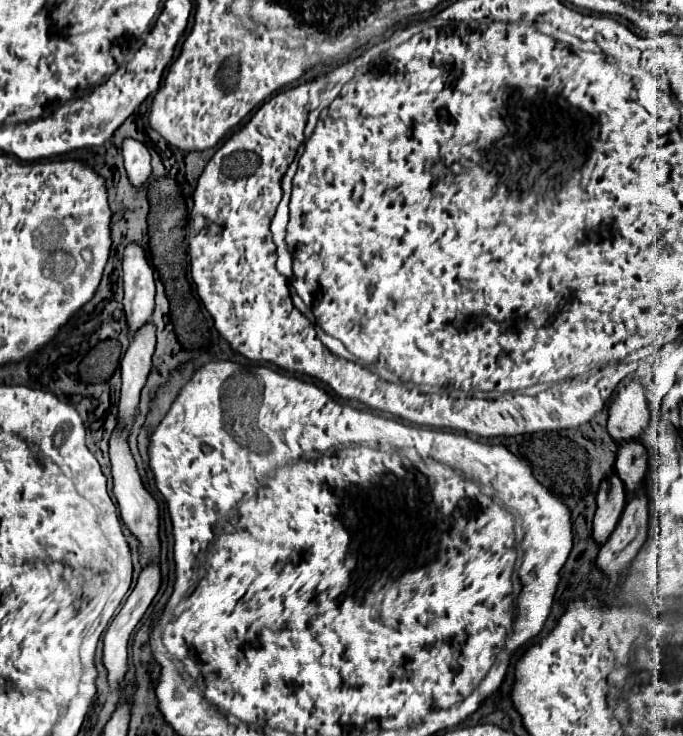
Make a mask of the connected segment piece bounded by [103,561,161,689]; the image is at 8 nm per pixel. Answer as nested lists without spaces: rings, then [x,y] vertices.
[[[159,561],[155,563],[147,563],[143,567],[143,571],[139,573],[139,579],[137,579],[137,585],[135,589],[131,591],[131,595],[127,597],[125,605],[121,607],[121,611],[117,613],[117,617],[113,617],[113,621],[109,623],[107,631],[105,631],[105,637],[103,637],[103,659],[105,659],[105,667],[109,671],[109,685],[111,689],[117,689],[119,683],[123,681],[125,673],[127,673],[127,659],[129,659],[129,639],[131,635],[135,633],[139,621],[143,619],[143,615],[147,613],[149,605],[153,603],[155,595],[159,593],[161,589],[161,567],[159,567]]]

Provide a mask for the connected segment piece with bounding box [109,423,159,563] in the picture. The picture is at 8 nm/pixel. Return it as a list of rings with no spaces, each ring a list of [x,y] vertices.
[[[133,423],[125,429],[115,427],[109,439],[109,457],[111,457],[111,469],[113,469],[113,493],[119,501],[121,519],[131,535],[135,535],[141,541],[141,563],[147,563],[149,559],[155,559],[159,555],[159,503],[153,499],[153,495],[145,489],[141,475],[137,471],[135,459],[129,449],[129,435],[131,435]]]

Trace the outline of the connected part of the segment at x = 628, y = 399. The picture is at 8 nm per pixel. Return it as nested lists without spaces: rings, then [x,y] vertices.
[[[633,379],[619,389],[615,401],[609,407],[609,433],[615,441],[639,437],[649,425],[651,413],[645,393],[647,389],[641,379]]]

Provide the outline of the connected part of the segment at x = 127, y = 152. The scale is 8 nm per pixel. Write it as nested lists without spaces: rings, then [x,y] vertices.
[[[127,137],[127,139],[123,139],[121,151],[123,151],[125,169],[127,169],[131,183],[135,187],[143,185],[151,175],[151,157],[149,157],[147,147],[143,143],[139,143],[137,139]]]

